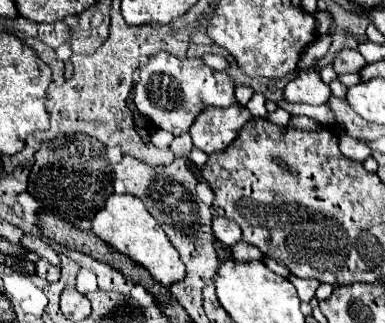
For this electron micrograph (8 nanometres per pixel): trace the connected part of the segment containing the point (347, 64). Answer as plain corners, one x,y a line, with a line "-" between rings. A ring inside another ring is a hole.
342,49
334,59
336,73
358,73
366,65
366,59
354,49

